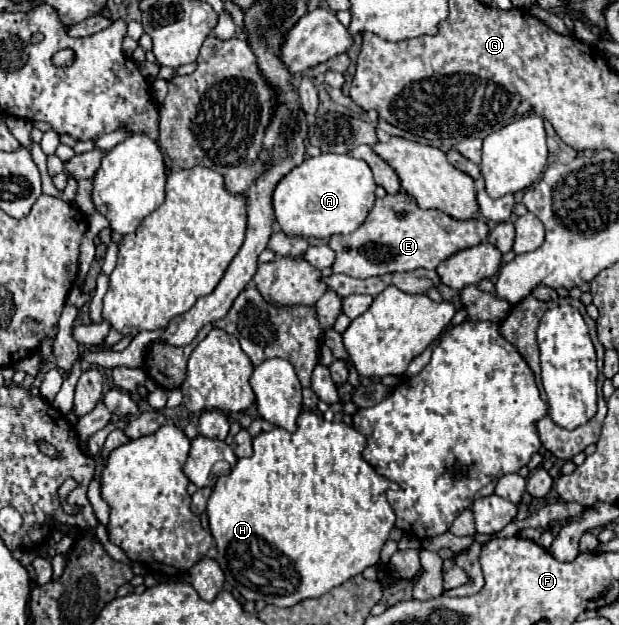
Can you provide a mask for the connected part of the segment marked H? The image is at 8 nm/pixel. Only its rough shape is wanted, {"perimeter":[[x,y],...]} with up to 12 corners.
{"perimeter":[[298,416],[218,476],[208,520],[252,602],[320,598],[394,528],[352,426]]}

